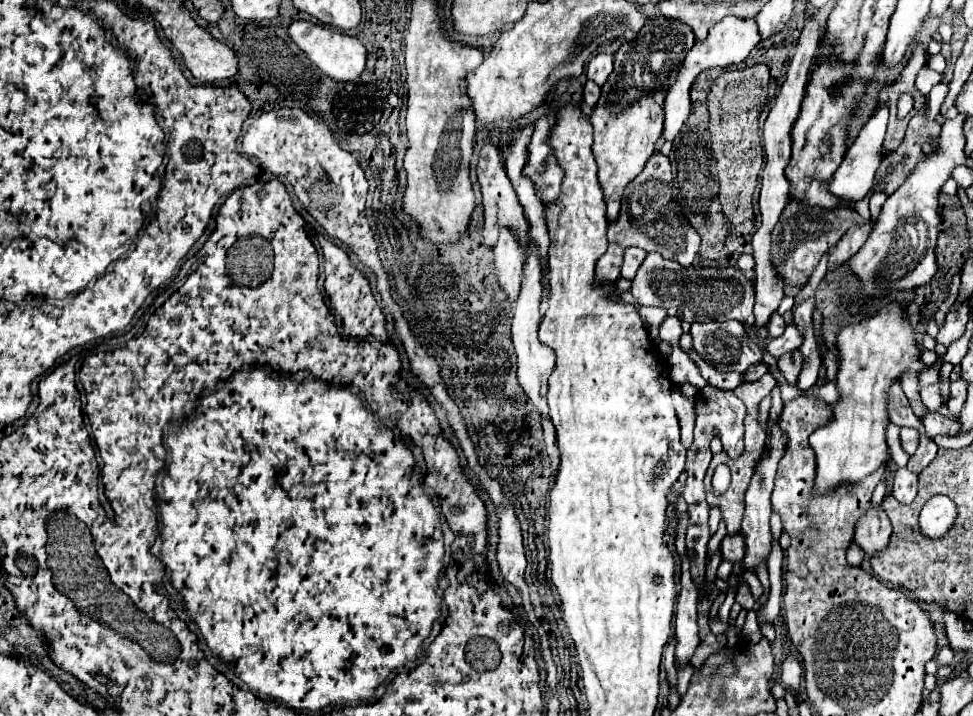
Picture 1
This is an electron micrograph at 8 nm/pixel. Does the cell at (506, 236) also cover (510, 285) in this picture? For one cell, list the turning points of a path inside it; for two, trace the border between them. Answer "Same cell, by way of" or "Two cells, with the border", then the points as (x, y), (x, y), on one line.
Same cell, by way of (509, 268)

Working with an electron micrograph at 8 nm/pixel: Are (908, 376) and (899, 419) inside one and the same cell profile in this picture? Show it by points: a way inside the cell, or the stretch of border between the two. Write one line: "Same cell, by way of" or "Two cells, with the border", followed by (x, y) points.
Two cells, with the border (899, 381), (901, 382), (901, 387), (903, 388), (905, 395), (909, 398), (909, 401), (911, 402), (911, 407), (913, 408), (915, 415), (921, 420)

